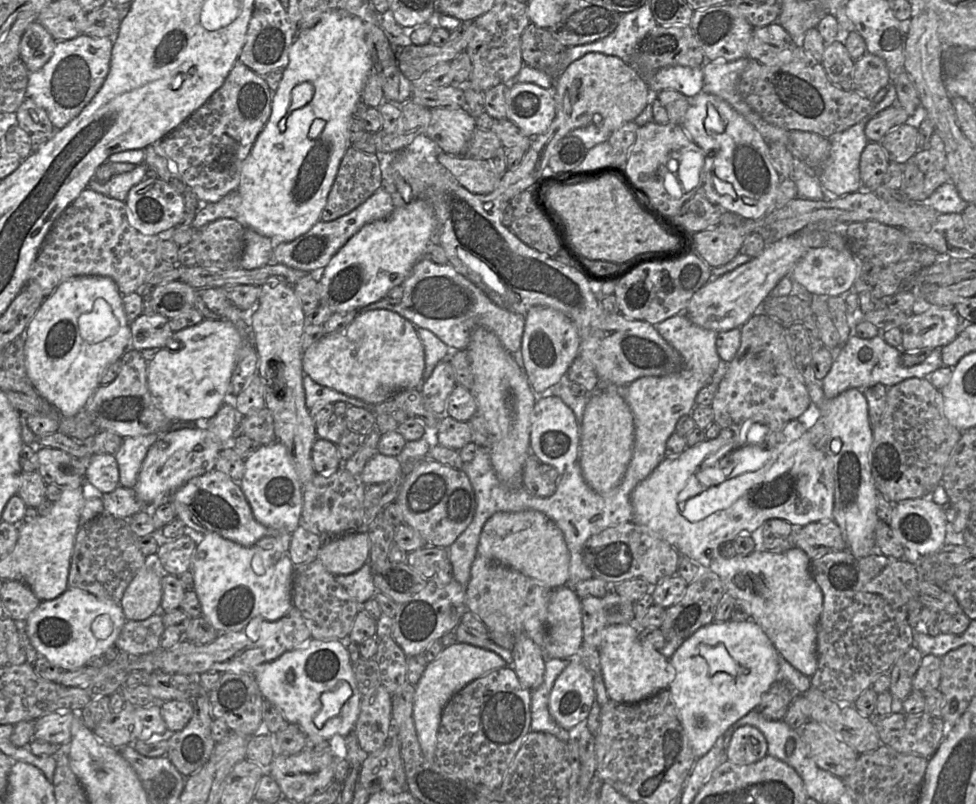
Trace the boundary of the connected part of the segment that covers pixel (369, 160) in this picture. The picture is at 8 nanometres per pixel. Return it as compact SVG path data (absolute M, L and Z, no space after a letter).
M349 146L340 163L320 221L333 221L357 208L382 186L380 161L376 154L367 154Z

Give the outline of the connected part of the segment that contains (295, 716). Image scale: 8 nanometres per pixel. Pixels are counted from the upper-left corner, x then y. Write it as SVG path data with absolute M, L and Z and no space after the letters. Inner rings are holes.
M310 638L305 645L259 665L253 675L263 697L280 710L289 724L299 726L306 736L330 740L335 735L345 737L354 730L363 696L357 686L348 649L340 640Z

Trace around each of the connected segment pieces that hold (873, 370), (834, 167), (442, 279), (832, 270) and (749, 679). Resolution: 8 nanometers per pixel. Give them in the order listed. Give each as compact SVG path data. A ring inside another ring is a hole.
M850 335L844 346L832 351L835 352L835 356L831 369L820 382L827 398L834 398L851 388L864 391L867 387L878 383L889 388L909 378L929 379L934 371L944 366L940 349L934 349L922 363L904 367L901 364L904 351L889 345L880 335L870 339Z
M891 82L888 85L888 91L882 101L874 105L871 113L867 117L856 125L853 125L842 132L834 133L828 138L831 145L830 155L822 165L821 169L816 171L816 175L822 187L830 194L830 196L841 197L850 193L858 192L862 189L860 158L864 148L869 143L869 140L865 135L866 123L879 112L896 105L896 103L896 88L893 82Z
M421 258L409 276L401 284L403 297L399 304L392 305L384 299L358 310L389 310L399 314L414 324L434 333L451 350L467 349L472 331L484 327L499 338L503 347L521 365L521 345L525 328L525 316L499 307L478 286L457 272L449 263L439 265L428 258Z
M829 245L812 248L795 264L792 279L804 286L813 296L843 296L852 290L859 274L859 261L850 249L836 250Z
M752 619L717 622L699 628L670 658L675 677L669 686L683 728L699 759L735 722L756 709L762 696L780 680L780 654L762 627Z

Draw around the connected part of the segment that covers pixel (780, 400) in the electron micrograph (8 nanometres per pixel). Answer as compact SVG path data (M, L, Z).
M757 312L741 326L741 344L735 357L726 363L726 372L719 383L711 408L714 412L714 422L722 428L732 431L733 437L729 443L708 456L704 466L712 466L719 460L748 445L767 446L769 436L779 434L791 420L798 419L811 404L806 384L792 360L789 347L787 328L773 317Z

